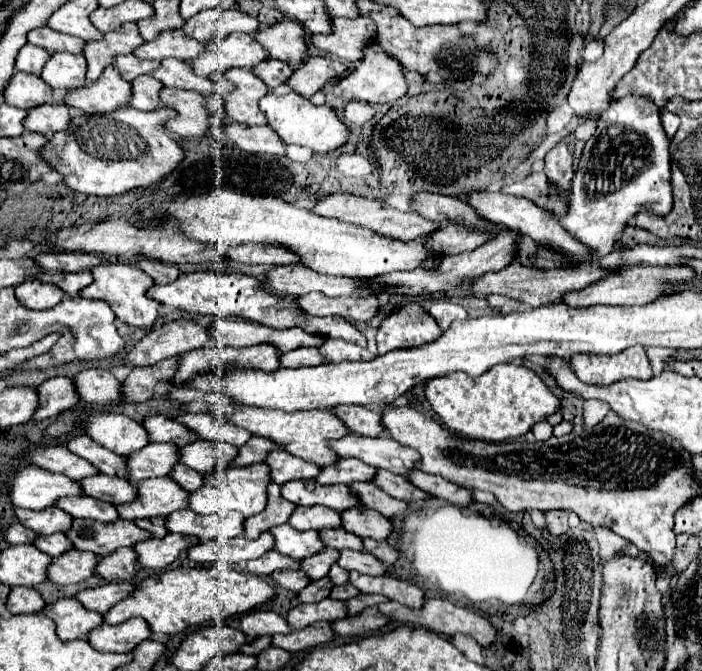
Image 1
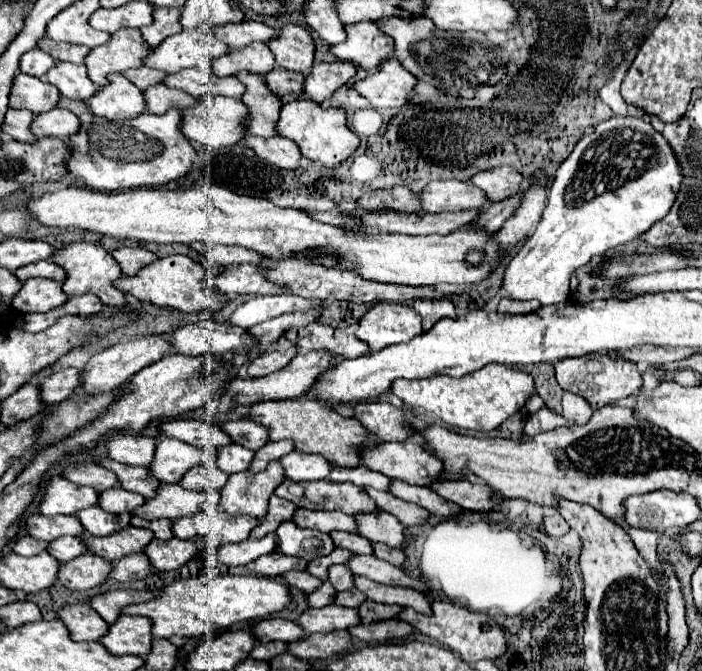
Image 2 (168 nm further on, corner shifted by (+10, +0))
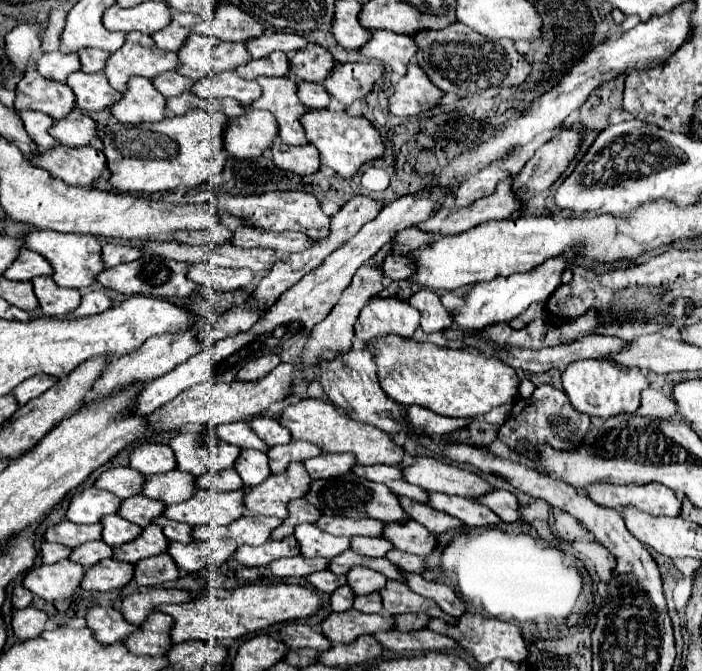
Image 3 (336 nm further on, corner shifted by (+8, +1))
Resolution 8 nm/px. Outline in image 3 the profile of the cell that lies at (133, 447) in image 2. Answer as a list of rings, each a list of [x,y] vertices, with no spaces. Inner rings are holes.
[[[146,443],[130,455],[132,469],[142,475],[158,475],[176,469],[176,457],[168,445],[162,443]]]

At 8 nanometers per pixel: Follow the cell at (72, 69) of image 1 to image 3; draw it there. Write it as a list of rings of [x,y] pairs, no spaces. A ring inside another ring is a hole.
[[[76,71],[72,73],[72,77],[68,77],[66,83],[76,95],[76,105],[86,113],[102,111],[122,99],[122,93],[110,87],[104,73],[88,75],[88,73]]]

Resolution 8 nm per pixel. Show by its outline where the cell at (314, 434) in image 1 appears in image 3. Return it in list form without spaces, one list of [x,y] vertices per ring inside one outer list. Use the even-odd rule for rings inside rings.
[[[302,399],[296,405],[290,405],[282,413],[280,421],[290,429],[292,439],[310,441],[326,453],[354,453],[358,465],[378,465],[378,463],[400,465],[404,455],[404,449],[398,447],[388,433],[380,431],[374,425],[366,425],[350,419],[344,411],[322,399]]]

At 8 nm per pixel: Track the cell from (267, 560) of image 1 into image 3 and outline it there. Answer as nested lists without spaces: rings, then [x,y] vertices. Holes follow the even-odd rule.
[[[296,555],[296,557],[286,557],[270,563],[270,571],[276,577],[308,577],[310,573],[322,569],[328,569],[328,561],[324,557],[308,559],[304,555]]]

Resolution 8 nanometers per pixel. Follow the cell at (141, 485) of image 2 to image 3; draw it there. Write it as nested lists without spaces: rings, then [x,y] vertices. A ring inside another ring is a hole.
[[[168,471],[162,475],[152,475],[146,479],[144,495],[150,499],[160,499],[166,505],[186,501],[194,493],[194,477],[184,471]]]

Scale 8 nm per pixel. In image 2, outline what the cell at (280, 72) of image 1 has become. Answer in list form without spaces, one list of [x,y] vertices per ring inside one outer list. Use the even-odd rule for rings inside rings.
[[[274,68],[274,70],[270,70],[270,74],[264,74],[264,80],[274,94],[290,94],[292,98],[302,96],[304,76],[298,74],[298,72]]]

